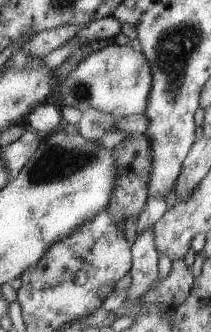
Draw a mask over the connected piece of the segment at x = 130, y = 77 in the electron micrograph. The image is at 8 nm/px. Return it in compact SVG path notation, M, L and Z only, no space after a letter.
M111 43L82 60L65 80L58 80L60 85L60 106L72 106L79 108L81 112L88 109L99 110L120 118L128 115L142 115L146 110L148 95L150 94L152 75L147 58L141 51L134 51L128 45Z

